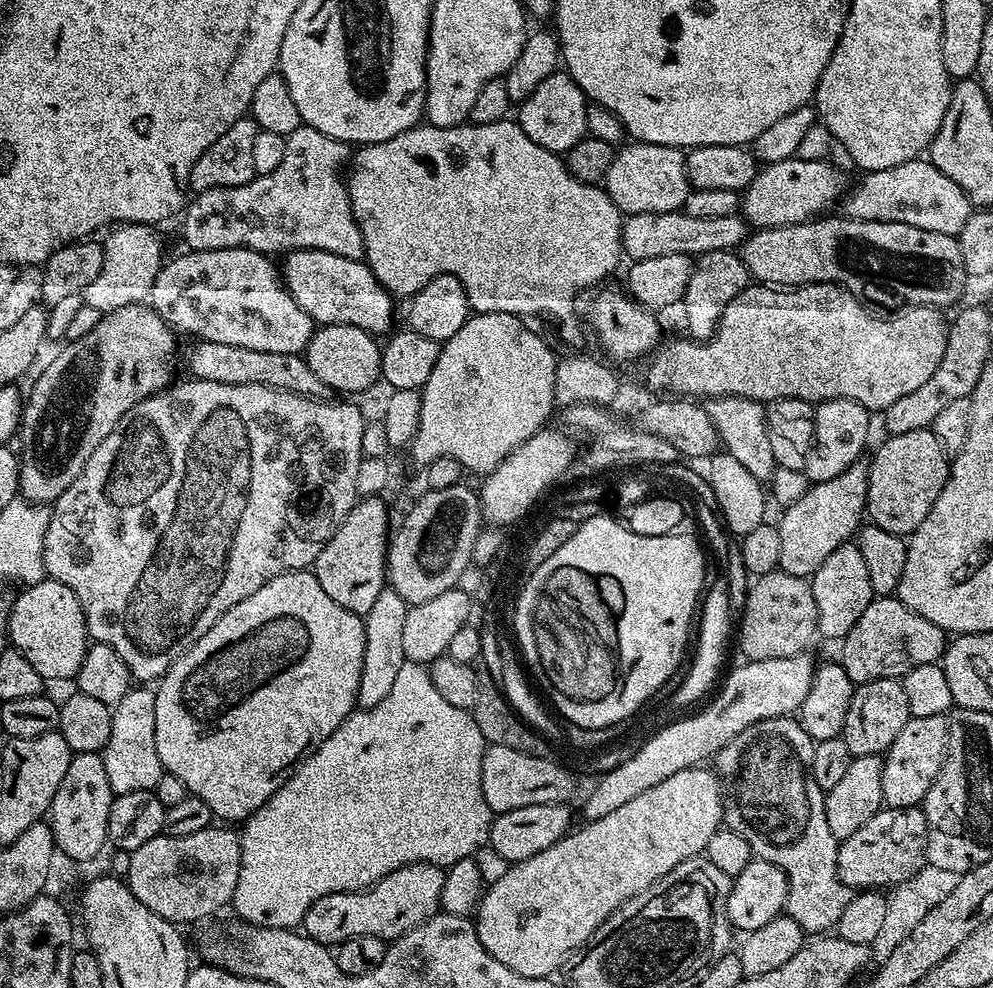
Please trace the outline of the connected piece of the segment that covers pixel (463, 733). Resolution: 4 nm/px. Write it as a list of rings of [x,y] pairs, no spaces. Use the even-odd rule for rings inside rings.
[[[407,662],[398,670],[398,679],[390,694],[378,702],[373,708],[353,710],[347,718],[322,742],[316,752],[312,752],[305,760],[296,765],[290,779],[271,796],[263,806],[247,820],[239,829],[242,846],[242,866],[238,870],[238,886],[232,895],[232,904],[241,916],[244,924],[256,924],[260,928],[291,928],[303,925],[306,910],[318,902],[318,898],[338,894],[339,892],[358,892],[371,888],[386,874],[398,870],[407,864],[439,864],[447,866],[474,857],[478,870],[482,873],[485,885],[490,885],[506,874],[510,867],[508,860],[502,858],[488,844],[488,831],[492,828],[493,812],[486,806],[486,798],[482,794],[482,758],[486,741],[482,730],[478,730],[478,722],[474,722],[471,711],[458,706],[450,706],[442,694],[434,687],[432,673],[425,665]]]

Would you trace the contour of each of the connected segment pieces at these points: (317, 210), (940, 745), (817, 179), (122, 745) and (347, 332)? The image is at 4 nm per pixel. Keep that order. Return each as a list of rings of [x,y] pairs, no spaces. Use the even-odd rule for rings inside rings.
[[[301,126],[298,130],[294,130],[286,137],[286,154],[282,158],[282,162],[278,165],[278,170],[274,170],[270,174],[262,174],[255,176],[250,182],[246,182],[242,186],[226,186],[225,188],[215,188],[214,190],[206,190],[205,192],[195,193],[187,201],[186,207],[183,209],[184,216],[184,240],[189,249],[193,252],[206,250],[226,250],[227,248],[252,248],[256,252],[265,254],[287,254],[297,248],[313,248],[314,250],[322,250],[330,254],[338,254],[345,256],[351,260],[359,260],[364,256],[364,243],[362,242],[362,230],[358,230],[358,222],[352,213],[350,206],[350,198],[348,197],[348,186],[346,183],[346,165],[350,160],[349,145],[342,143],[338,138],[330,138],[330,134],[322,134],[322,130],[314,130],[307,126]]]
[[[947,715],[934,718],[914,716],[908,719],[906,726],[902,726],[902,734],[894,738],[882,756],[882,794],[887,807],[915,808],[923,805],[924,796],[930,786],[934,786],[948,752],[948,721]]]
[[[783,160],[773,164],[765,164],[757,171],[754,182],[742,193],[742,215],[753,229],[777,228],[791,224],[804,224],[808,220],[827,213],[832,203],[845,195],[844,176],[828,160]]]
[[[133,686],[112,708],[110,742],[106,742],[102,755],[110,790],[116,796],[153,791],[158,786],[158,778],[162,778],[165,770],[158,758],[158,746],[154,746],[155,705],[156,694],[151,687]]]
[[[326,324],[313,331],[306,349],[306,359],[310,370],[314,370],[314,374],[318,374],[318,378],[322,378],[322,382],[326,382],[326,386],[330,386],[333,393],[364,392],[375,380],[381,379],[381,351],[382,348],[377,337],[373,336],[371,332],[358,330],[358,326],[350,326],[349,324]]]

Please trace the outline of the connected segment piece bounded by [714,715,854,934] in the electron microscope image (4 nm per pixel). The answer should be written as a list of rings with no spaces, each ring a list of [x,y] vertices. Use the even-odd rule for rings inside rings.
[[[791,715],[759,720],[754,726],[742,730],[714,757],[714,771],[718,778],[730,782],[732,792],[724,796],[723,823],[733,828],[746,842],[750,842],[752,855],[757,860],[774,862],[788,879],[787,915],[798,922],[808,934],[824,934],[835,929],[842,910],[851,902],[853,889],[847,888],[836,874],[836,849],[838,842],[830,834],[824,809],[825,792],[812,777],[816,741],[806,734],[799,719]]]

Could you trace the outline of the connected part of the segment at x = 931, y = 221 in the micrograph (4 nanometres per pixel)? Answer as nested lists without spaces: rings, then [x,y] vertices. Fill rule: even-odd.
[[[928,158],[902,162],[902,166],[890,166],[890,170],[864,172],[861,177],[842,200],[843,215],[853,220],[898,222],[918,226],[918,230],[934,230],[934,234],[959,237],[962,226],[966,226],[966,218],[970,218],[974,210],[962,186],[946,178]]]

